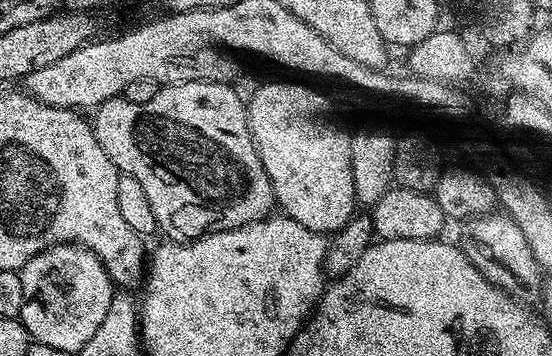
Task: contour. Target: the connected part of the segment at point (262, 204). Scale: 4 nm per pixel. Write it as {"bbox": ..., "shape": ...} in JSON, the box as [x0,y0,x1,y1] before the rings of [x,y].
{"bbox":[98,81,277,243],"shape":[[[187,81],[161,87],[150,103],[130,103],[123,95],[99,106],[98,136],[102,151],[110,155],[126,177],[138,179],[150,199],[156,228],[172,243],[196,241],[207,233],[221,233],[273,216],[277,208],[274,187],[248,126],[245,98],[222,81]]]}

